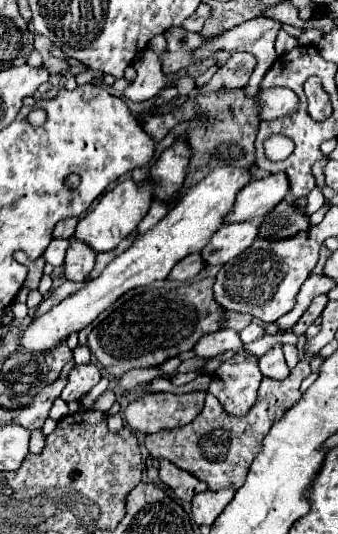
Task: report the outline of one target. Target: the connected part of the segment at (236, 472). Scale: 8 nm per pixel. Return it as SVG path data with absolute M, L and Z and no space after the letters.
M310 355L298 361L298 365L290 371L288 379L284 381L264 377L258 389L260 397L256 399L256 405L242 419L228 415L218 403L218 399L214 399L214 395L208 393L202 413L192 423L184 427L176 427L176 431L158 431L154 435L146 435L144 445L148 453L158 459L168 459L176 467L206 481L210 491L220 491L226 487L238 489L250 471L250 463L256 459L258 451L262 449L262 439L268 435L272 423L280 419L282 413L302 397L300 383L302 379L310 375L308 361L310 361Z

